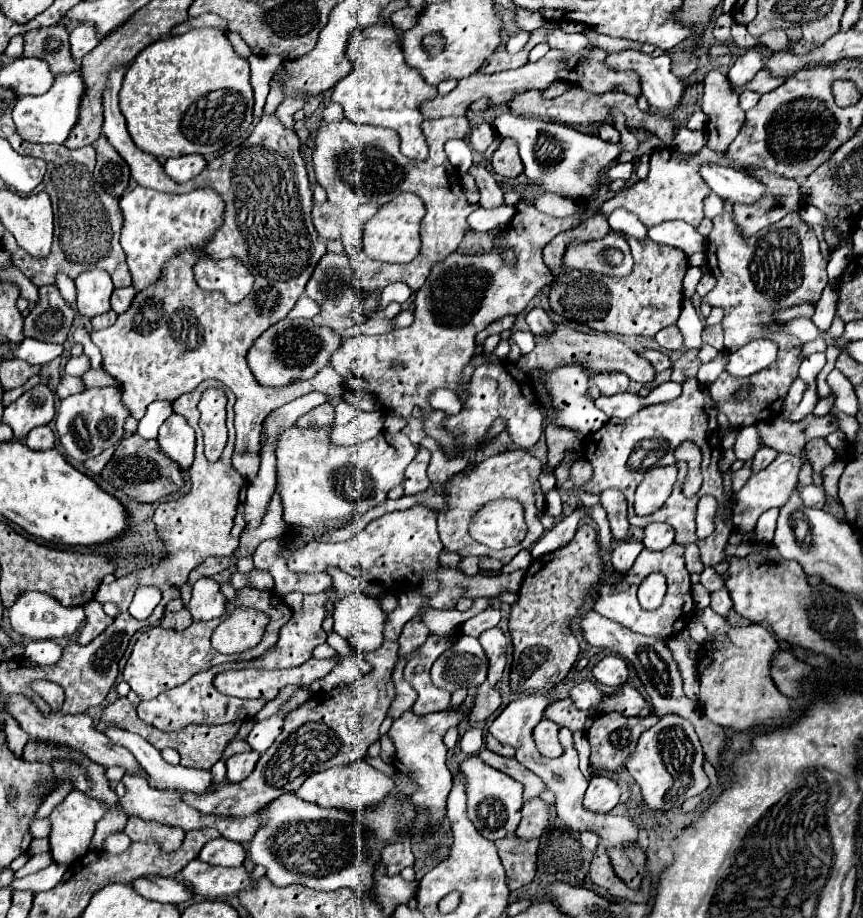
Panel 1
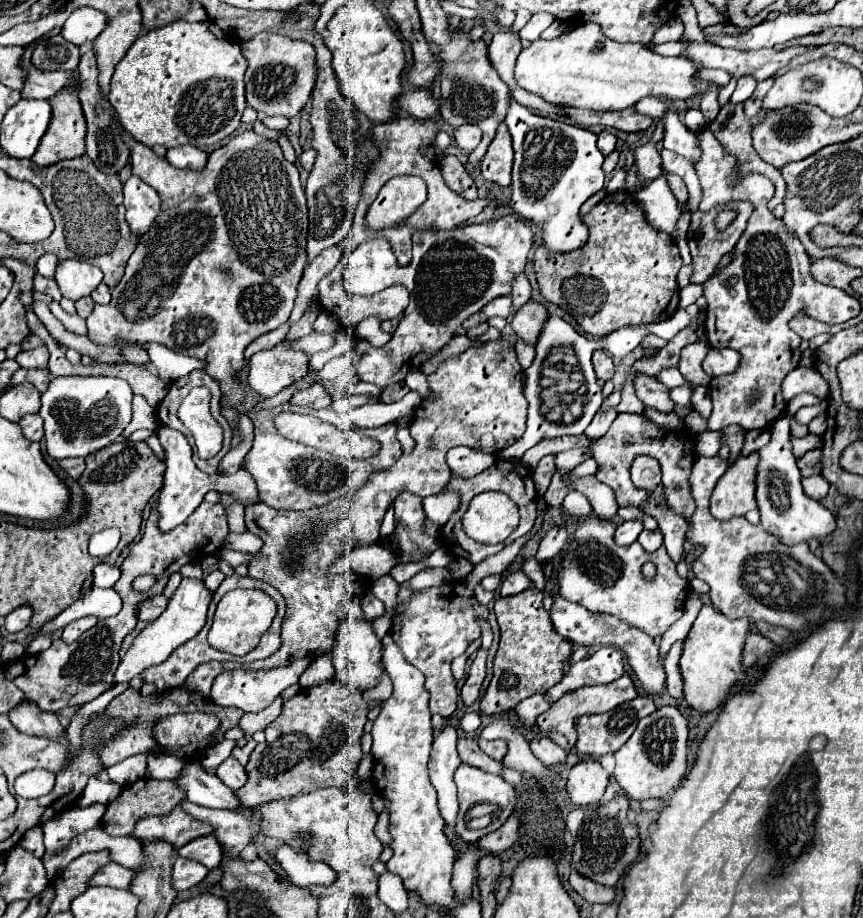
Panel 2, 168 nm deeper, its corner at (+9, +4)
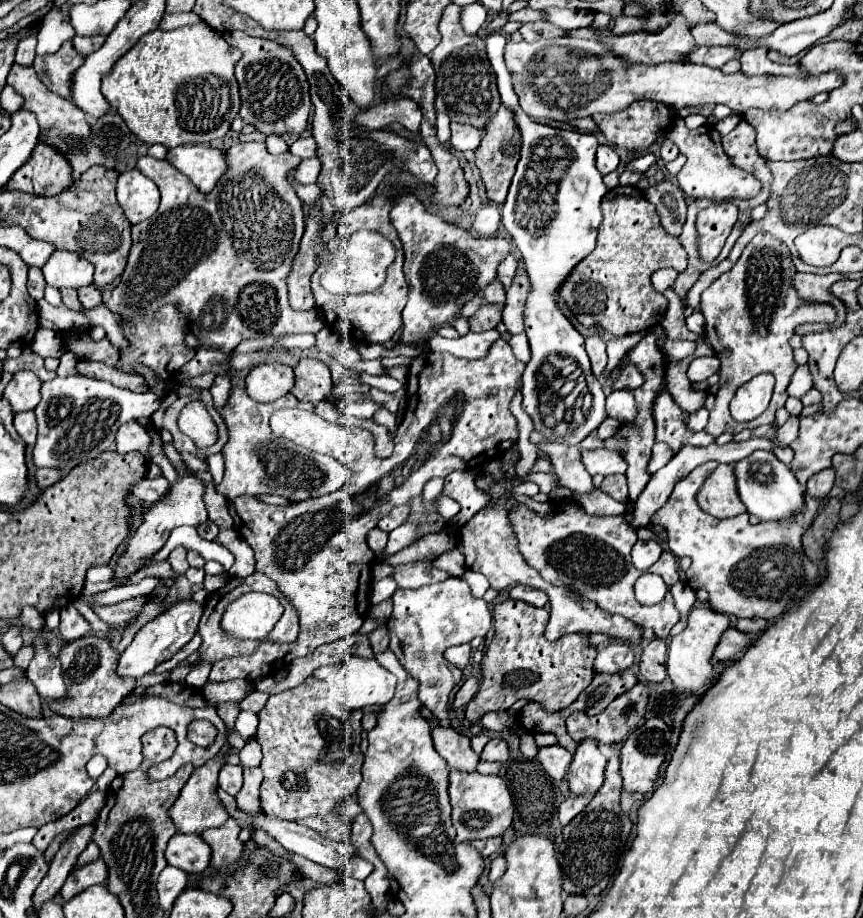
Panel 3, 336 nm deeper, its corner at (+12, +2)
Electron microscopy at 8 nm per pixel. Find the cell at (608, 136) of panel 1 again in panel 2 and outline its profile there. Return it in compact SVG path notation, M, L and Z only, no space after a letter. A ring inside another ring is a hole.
M603 131L603 133L599 133L597 145L599 145L599 151L601 151L603 155L609 155L609 153L613 153L615 147L617 147L617 137L611 135L611 133L607 133L607 131Z

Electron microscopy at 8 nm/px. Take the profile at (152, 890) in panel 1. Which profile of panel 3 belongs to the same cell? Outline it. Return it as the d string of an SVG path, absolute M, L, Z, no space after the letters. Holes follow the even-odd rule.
M98 859L92 865L84 865L80 869L74 869L68 875L64 887L60 889L60 897L64 901L68 901L76 893L80 893L80 891L84 891L84 889L88 889L92 885L102 885L106 881L108 881L108 865L102 859Z

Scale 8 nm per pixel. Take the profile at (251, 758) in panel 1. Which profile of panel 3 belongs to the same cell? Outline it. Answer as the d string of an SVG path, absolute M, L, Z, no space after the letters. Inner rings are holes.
M222 765L220 775L218 775L218 785L224 789L228 795L236 795L242 787L242 767L240 765Z

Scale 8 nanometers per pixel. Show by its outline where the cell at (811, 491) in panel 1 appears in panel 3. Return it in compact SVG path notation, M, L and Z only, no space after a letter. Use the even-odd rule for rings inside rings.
M830 467L830 469L824 469L824 471L820 471L820 473L816 473L816 475L812 475L808 479L806 493L812 499L818 499L820 501L820 499L824 499L830 493L832 485L834 485L834 469Z

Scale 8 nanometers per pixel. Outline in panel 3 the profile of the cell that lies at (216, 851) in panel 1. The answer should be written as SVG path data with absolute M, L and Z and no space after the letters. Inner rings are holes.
M176 833L168 841L166 861L186 873L202 873L210 865L210 849L200 835L180 835Z

